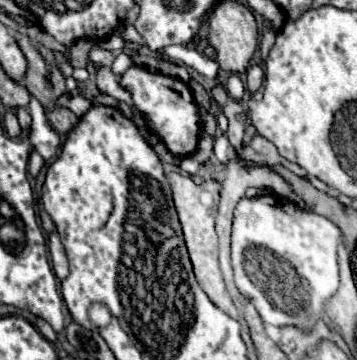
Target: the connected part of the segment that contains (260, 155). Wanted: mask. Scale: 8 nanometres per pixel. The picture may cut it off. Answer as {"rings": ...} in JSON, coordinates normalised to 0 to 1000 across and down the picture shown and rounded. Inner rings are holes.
{"rings":[[[720,375],[720,381],[681,414],[681,436],[686,436],[692,447],[709,447],[709,453],[748,453],[748,458],[776,458],[776,453],[787,453],[787,458],[798,458],[810,475],[821,475],[826,486],[860,492],[888,525],[899,525],[899,531],[916,531],[916,525],[922,525],[910,508],[899,508],[899,503],[882,497],[882,492],[866,492],[866,486],[860,486],[849,469],[838,469],[832,458],[798,447],[798,442],[776,425],[770,403],[754,397],[742,381],[725,381],[725,375]]]}

